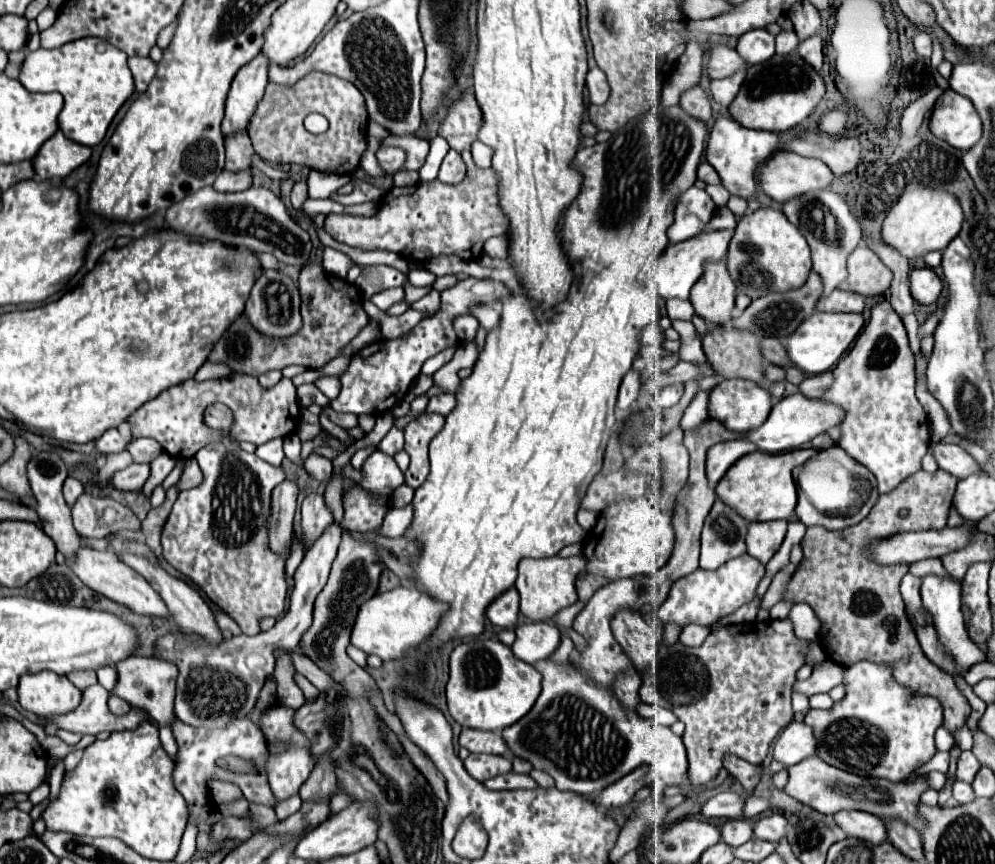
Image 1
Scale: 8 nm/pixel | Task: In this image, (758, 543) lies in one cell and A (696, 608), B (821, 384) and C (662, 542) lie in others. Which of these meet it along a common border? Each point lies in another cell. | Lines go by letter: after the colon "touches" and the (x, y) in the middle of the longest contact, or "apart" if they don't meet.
A: touches (755, 558)
B: apart
C: apart

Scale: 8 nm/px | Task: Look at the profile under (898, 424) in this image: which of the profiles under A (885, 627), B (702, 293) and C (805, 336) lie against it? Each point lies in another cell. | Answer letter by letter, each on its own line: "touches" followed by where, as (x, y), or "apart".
A: touches (895, 487)
B: apart
C: touches (846, 350)

